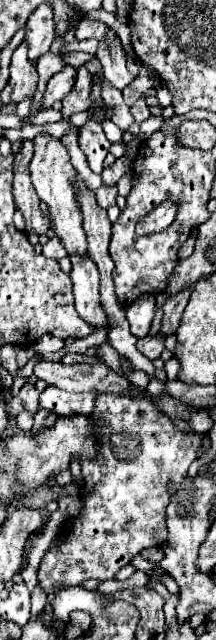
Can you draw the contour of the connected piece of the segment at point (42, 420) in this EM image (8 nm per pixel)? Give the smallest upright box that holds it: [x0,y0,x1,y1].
[32,410,56,434]

